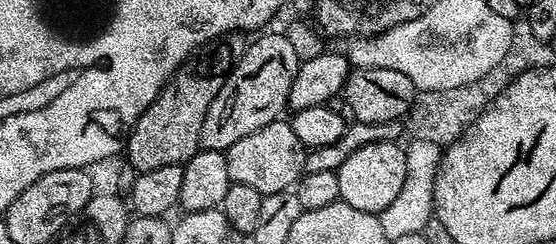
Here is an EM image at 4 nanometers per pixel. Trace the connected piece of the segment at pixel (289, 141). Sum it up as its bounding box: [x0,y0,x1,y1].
[224,120,307,196]

